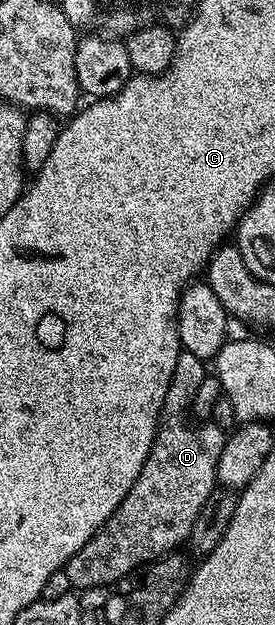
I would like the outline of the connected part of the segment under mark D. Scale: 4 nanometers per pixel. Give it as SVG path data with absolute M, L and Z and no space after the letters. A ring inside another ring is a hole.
M181 351L178 358L178 366L174 366L174 378L170 378L170 386L166 390L166 402L160 411L160 427L156 430L156 437L152 443L150 454L134 482L130 486L130 494L122 498L118 510L110 514L108 521L96 531L74 554L68 559L66 571L73 589L83 590L94 586L116 586L119 585L123 576L128 576L138 568L144 567L175 553L179 544L183 545L192 533L194 522L206 506L210 494L218 486L216 471L218 470L218 458L222 458L222 446L226 439L225 429L211 422L201 423L200 428L192 428L193 421L190 419L192 396L202 386L206 375L205 361L199 360L194 354Z

